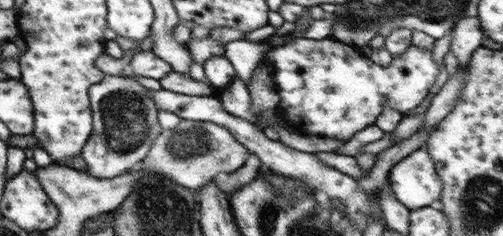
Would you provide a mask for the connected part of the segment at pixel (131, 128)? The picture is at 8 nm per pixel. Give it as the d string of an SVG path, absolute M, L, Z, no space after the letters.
M105 75L101 83L92 85L92 104L95 117L95 131L88 143L84 145L81 153L87 163L87 173L97 179L112 179L130 171L136 164L141 163L148 155L153 140L163 131L158 120L158 107L154 97L148 95L146 89L140 83L129 77Z

